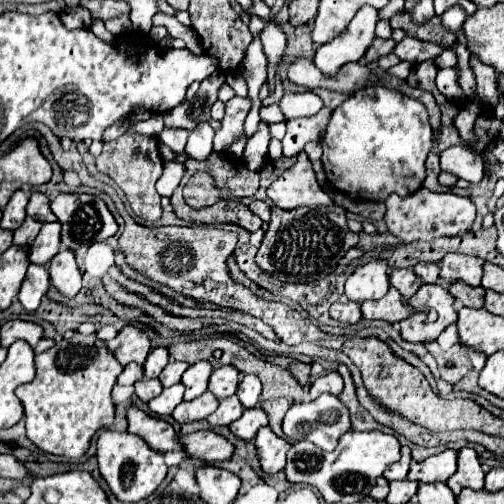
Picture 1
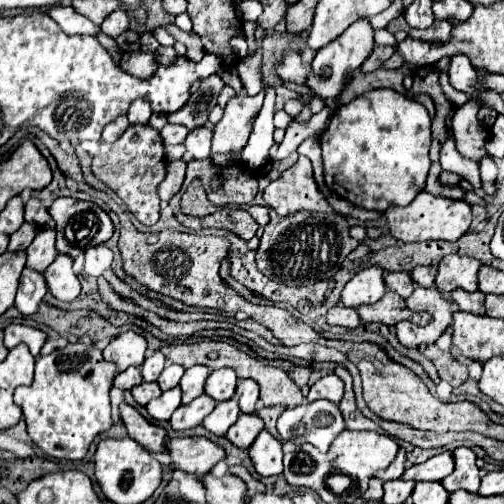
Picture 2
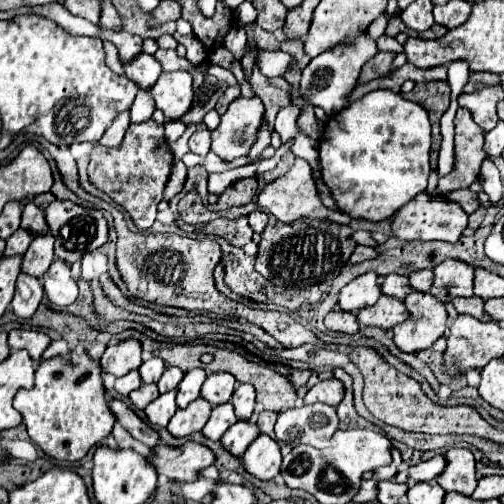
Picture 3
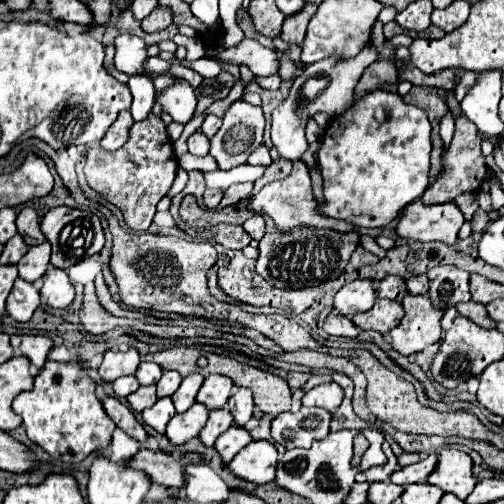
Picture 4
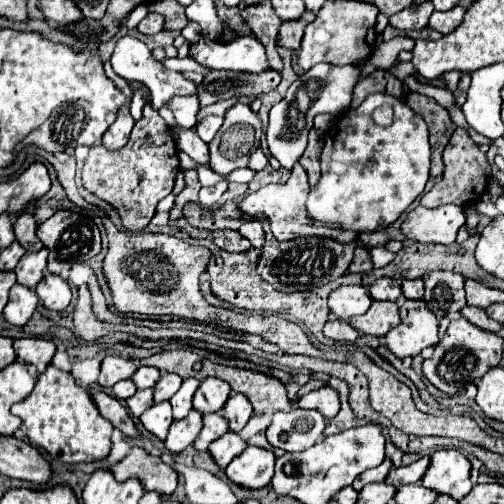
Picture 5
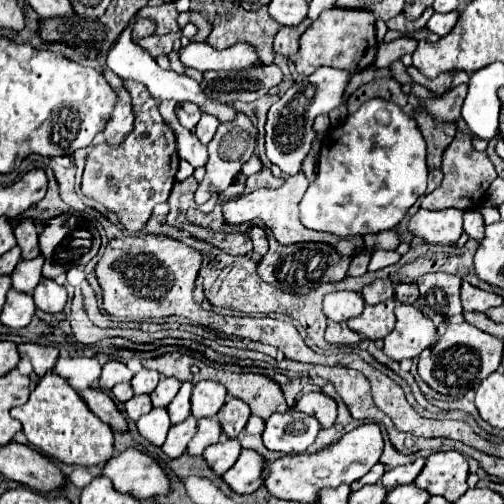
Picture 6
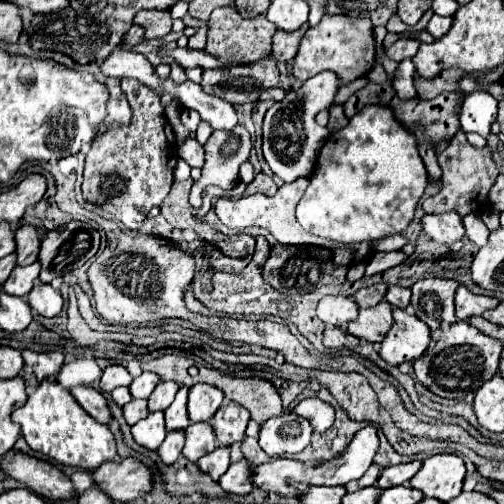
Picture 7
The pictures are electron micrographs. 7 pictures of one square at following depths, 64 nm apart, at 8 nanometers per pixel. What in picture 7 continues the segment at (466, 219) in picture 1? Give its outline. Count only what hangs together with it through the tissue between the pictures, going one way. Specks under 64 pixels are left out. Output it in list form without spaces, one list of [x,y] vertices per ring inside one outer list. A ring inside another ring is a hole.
[[[456,212],[450,214],[426,214],[422,220],[422,230],[434,240],[442,244],[452,244],[464,238],[462,218]]]

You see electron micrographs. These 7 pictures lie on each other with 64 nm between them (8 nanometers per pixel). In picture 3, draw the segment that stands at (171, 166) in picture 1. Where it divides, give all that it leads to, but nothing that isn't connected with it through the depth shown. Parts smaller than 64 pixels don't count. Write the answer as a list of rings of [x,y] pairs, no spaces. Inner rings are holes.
[[[176,160],[174,168],[172,168],[172,176],[170,176],[170,180],[168,180],[166,188],[164,188],[164,192],[166,192],[164,200],[172,200],[182,190],[184,182],[186,182],[186,166],[180,160]]]

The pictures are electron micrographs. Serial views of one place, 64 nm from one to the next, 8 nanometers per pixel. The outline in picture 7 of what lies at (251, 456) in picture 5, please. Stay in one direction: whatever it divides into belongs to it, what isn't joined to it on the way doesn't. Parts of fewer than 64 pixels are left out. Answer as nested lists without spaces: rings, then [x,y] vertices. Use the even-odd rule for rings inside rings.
[[[246,460],[230,464],[226,474],[222,474],[218,480],[222,490],[228,494],[242,494],[242,496],[250,494],[252,484],[248,484],[248,468],[250,468],[250,464]]]

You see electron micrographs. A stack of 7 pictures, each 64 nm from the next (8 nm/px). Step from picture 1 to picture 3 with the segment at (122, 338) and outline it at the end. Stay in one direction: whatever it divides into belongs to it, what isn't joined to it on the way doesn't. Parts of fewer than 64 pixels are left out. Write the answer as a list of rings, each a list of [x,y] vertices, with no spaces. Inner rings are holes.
[[[134,338],[118,342],[118,344],[110,344],[100,360],[102,372],[114,374],[114,376],[124,376],[142,364],[140,354],[142,354],[140,342]]]

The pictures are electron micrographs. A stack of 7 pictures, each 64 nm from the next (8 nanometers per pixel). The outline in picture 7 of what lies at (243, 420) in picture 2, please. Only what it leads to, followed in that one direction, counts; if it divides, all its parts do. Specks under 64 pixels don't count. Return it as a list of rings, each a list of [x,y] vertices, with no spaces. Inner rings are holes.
[[[216,448],[208,456],[198,460],[198,470],[206,472],[212,480],[218,480],[230,466],[230,448]]]

